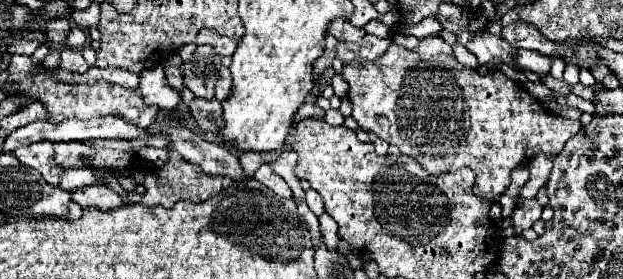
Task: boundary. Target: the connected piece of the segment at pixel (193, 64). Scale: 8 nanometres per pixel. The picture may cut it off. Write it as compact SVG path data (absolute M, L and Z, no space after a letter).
M201 46L195 50L191 60L185 64L183 78L185 86L203 100L215 98L215 84L217 84L217 66L215 66L215 52L207 46Z

